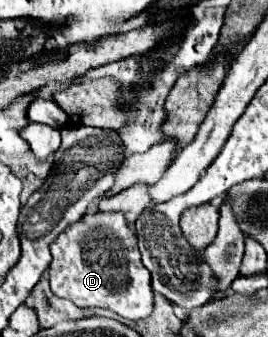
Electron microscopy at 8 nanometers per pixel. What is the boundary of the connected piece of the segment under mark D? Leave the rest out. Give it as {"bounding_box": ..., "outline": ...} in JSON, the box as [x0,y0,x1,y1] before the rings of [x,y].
{"bounding_box":[49,212,153,320],"outline":[[[121,212],[85,214],[81,220],[69,224],[49,248],[53,256],[49,266],[49,286],[55,296],[71,300],[79,308],[107,308],[129,320],[147,318],[153,312],[153,290],[149,286],[151,276],[141,262],[137,236]]]}

